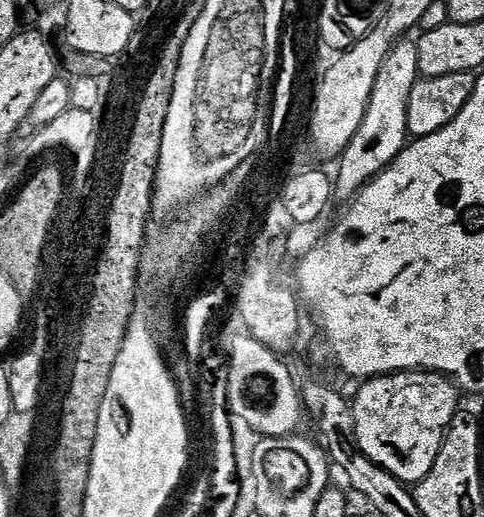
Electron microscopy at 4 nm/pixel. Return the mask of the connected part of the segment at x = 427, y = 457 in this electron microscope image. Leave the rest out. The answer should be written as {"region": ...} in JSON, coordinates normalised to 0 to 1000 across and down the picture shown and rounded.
{"region":[[[824,718],[752,737],[736,772],[725,774],[748,876],[831,936],[872,932],[897,907],[917,843],[946,799],[942,764],[942,743],[901,718]]]}

